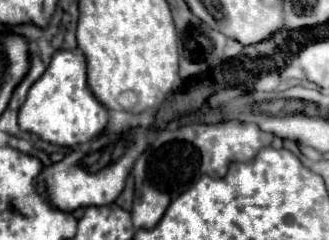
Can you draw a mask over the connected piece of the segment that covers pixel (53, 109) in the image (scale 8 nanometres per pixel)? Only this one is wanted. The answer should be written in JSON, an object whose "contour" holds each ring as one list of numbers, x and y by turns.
{"contour":[[80,49,54,53,52,63,44,71,44,77,32,85,28,97,18,113,18,125,22,131,34,133,40,139,72,147,78,143,86,143,104,131,108,123,110,111,94,97,86,81,86,57]]}

